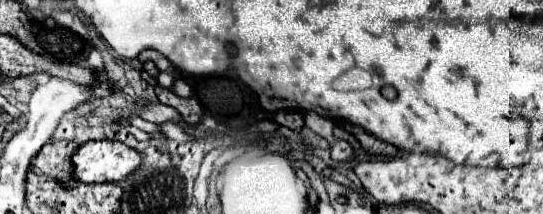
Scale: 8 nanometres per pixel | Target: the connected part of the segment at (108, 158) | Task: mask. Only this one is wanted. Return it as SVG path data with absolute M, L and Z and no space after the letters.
M88 141L74 153L74 169L82 183L110 183L138 171L142 159L142 153L122 141Z

